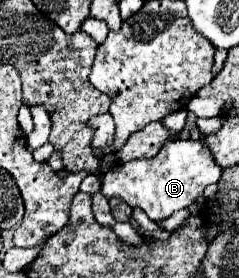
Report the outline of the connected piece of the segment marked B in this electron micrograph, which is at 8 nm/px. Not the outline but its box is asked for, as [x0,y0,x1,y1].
[101,110,221,220]

